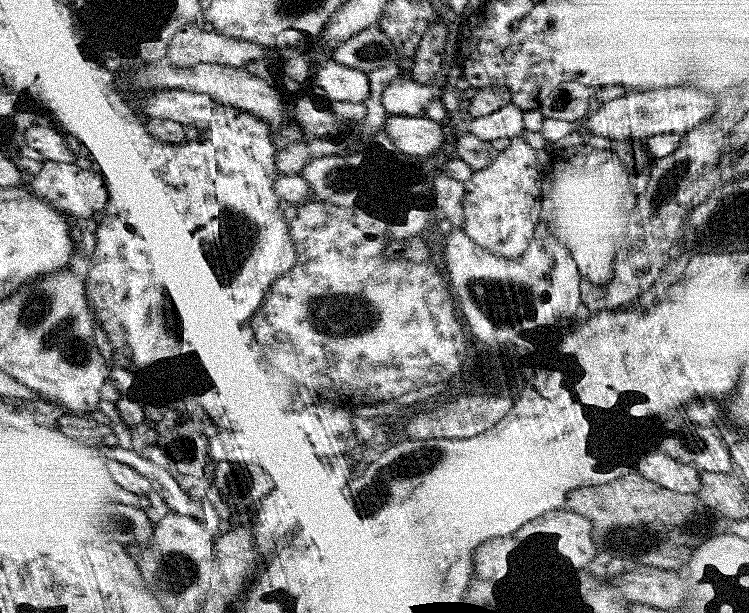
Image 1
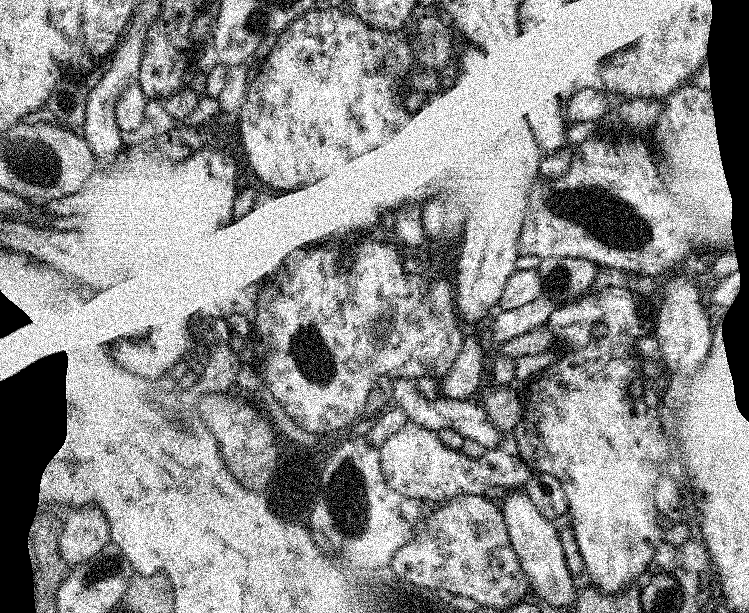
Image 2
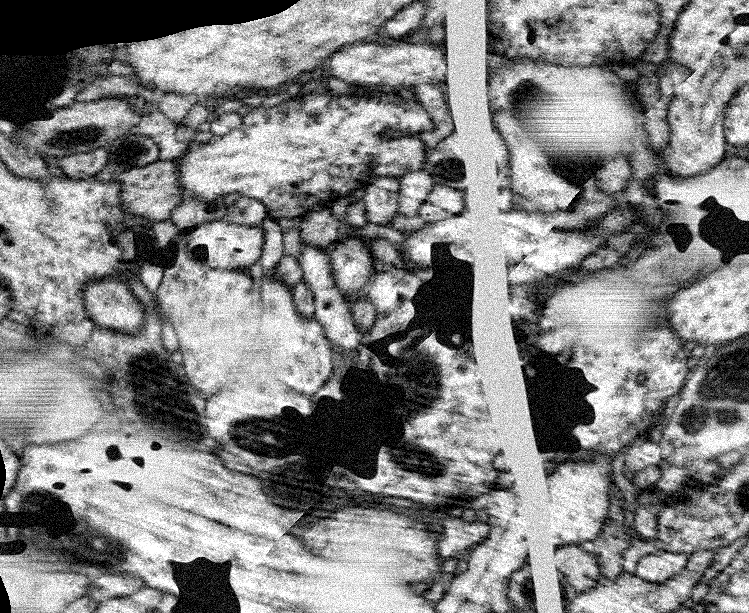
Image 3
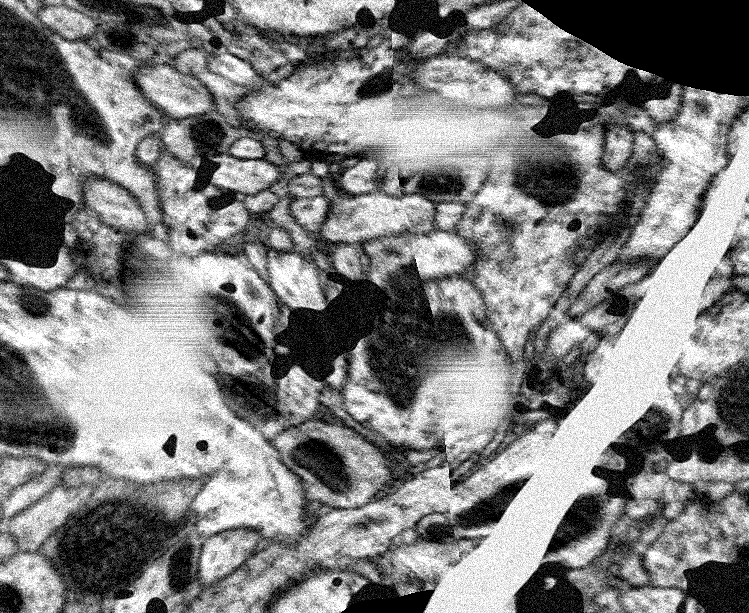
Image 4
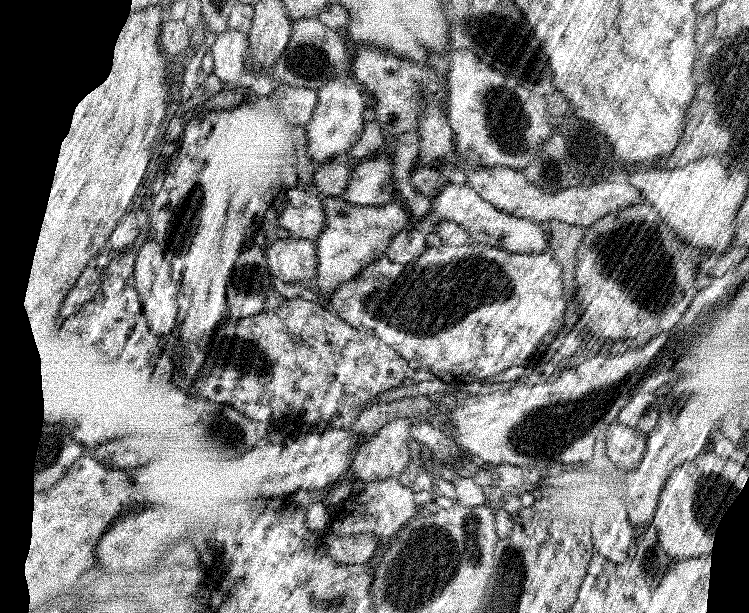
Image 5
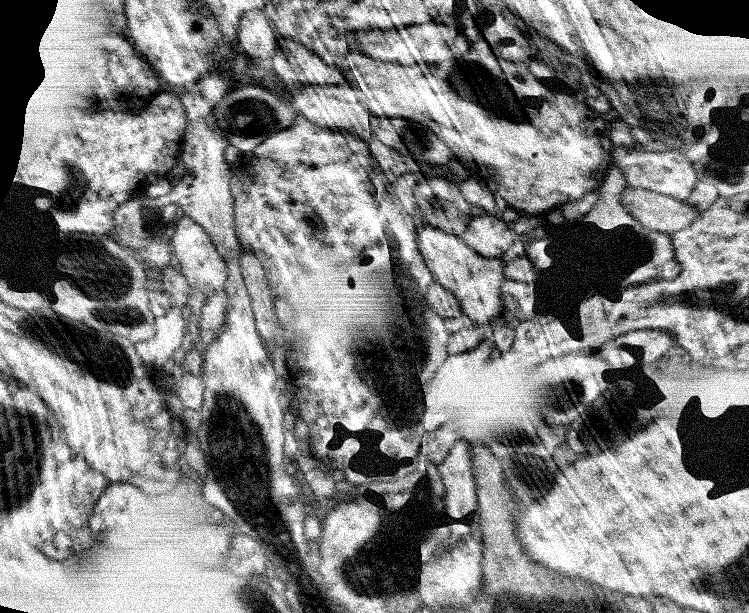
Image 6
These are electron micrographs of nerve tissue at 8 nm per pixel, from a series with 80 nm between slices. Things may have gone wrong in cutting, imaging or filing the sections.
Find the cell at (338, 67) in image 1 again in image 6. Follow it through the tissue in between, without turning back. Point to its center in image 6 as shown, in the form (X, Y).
(446, 208)

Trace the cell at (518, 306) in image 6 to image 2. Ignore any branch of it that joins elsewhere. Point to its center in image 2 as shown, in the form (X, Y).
(463, 378)

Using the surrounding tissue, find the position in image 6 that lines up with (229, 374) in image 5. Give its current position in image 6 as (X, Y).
(317, 129)

